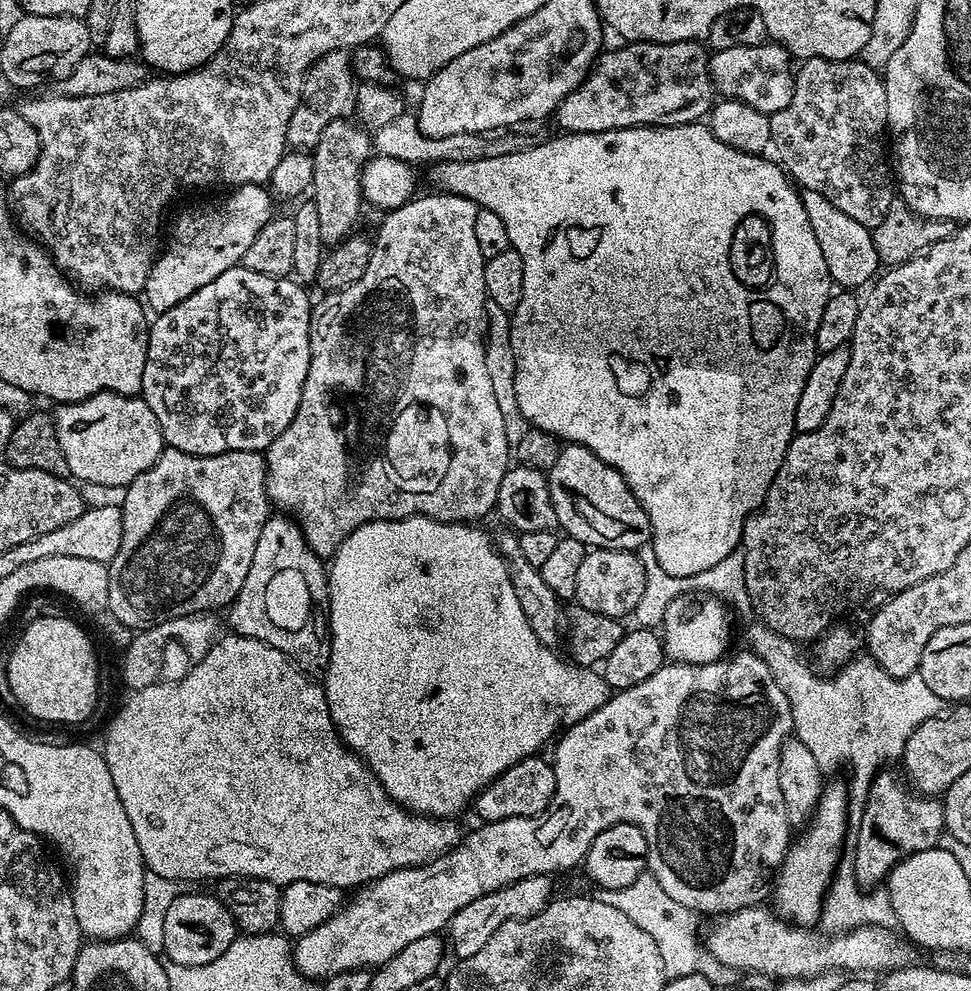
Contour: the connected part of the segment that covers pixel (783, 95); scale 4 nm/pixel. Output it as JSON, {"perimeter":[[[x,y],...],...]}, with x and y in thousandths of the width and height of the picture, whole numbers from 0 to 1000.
{"perimeter":[[[788,42],[781,46],[756,46],[756,50],[732,53],[729,76],[733,79],[734,90],[743,98],[768,103],[768,107],[777,107],[777,111],[794,115],[805,111],[805,107],[814,103],[818,61],[806,44],[798,42]]]}

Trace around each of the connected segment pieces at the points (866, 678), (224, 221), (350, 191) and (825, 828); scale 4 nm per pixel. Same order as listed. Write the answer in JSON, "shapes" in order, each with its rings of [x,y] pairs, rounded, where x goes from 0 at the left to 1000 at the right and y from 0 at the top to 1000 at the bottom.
{"shapes":[[[[790,636],[784,637],[783,650],[784,654],[781,655],[782,661],[791,670],[791,675],[795,683],[801,688],[801,692],[805,692],[805,700],[809,700],[809,708],[814,708],[814,720],[816,721],[816,739],[818,740],[819,746],[826,749],[826,753],[831,753],[834,756],[834,761],[838,761],[838,769],[842,769],[846,780],[853,781],[857,779],[861,774],[864,773],[865,767],[883,767],[886,771],[898,771],[901,767],[919,767],[930,760],[933,749],[937,745],[937,741],[941,741],[941,737],[945,733],[950,733],[950,729],[954,729],[958,725],[967,723],[970,717],[970,707],[966,704],[966,700],[962,700],[962,696],[958,696],[958,692],[954,692],[954,688],[950,688],[950,684],[946,680],[940,680],[933,683],[921,683],[915,678],[911,678],[903,669],[899,668],[897,665],[891,664],[891,666],[886,666],[887,664],[878,665],[876,668],[868,671],[860,680],[862,682],[857,682],[853,680],[844,680],[849,682],[839,682],[836,679],[837,671],[824,663],[824,658],[819,649],[815,646],[808,646],[805,642],[800,642],[799,639]]],[[[249,186],[238,191],[232,202],[223,206],[206,206],[189,214],[177,226],[171,245],[157,267],[146,296],[151,310],[164,317],[183,309],[187,301],[196,301],[200,293],[208,293],[212,285],[220,285],[225,276],[244,269],[253,251],[266,240],[266,232],[281,221],[281,195],[272,186]]],[[[349,119],[340,122],[339,126],[332,131],[331,138],[321,158],[321,185],[320,189],[325,190],[325,199],[323,205],[327,212],[327,233],[331,236],[331,242],[335,247],[345,248],[364,237],[363,229],[371,222],[371,206],[373,207],[373,195],[371,193],[371,177],[375,175],[375,166],[379,164],[384,156],[383,141],[378,132],[366,120]]],[[[850,790],[844,797],[840,816],[836,818],[828,844],[815,849],[801,879],[798,881],[799,893],[795,896],[798,919],[806,927],[821,934],[836,934],[844,927],[849,915],[849,904],[857,885],[861,883],[861,873],[867,867],[865,851],[873,836],[873,799],[865,791]]]]}

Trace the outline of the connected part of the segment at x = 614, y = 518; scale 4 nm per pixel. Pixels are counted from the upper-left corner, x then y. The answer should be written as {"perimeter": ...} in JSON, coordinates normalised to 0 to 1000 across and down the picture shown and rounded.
{"perimeter":[[[582,447],[575,458],[575,466],[562,477],[566,503],[571,507],[571,519],[575,519],[575,530],[582,533],[584,540],[590,545],[598,545],[607,554],[612,553],[635,553],[655,557],[661,550],[668,548],[671,543],[671,532],[665,515],[653,503],[645,482],[632,470],[620,466],[606,452],[597,448]]]}

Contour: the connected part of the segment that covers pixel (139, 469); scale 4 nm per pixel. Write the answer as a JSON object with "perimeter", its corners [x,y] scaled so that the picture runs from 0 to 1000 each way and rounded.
{"perimeter":[[[102,396],[74,408],[64,408],[57,413],[56,425],[64,458],[71,467],[73,479],[85,487],[104,487],[105,490],[126,491],[135,488],[142,478],[154,474],[171,449],[165,436],[159,414],[143,399],[127,400],[120,396]]]}

